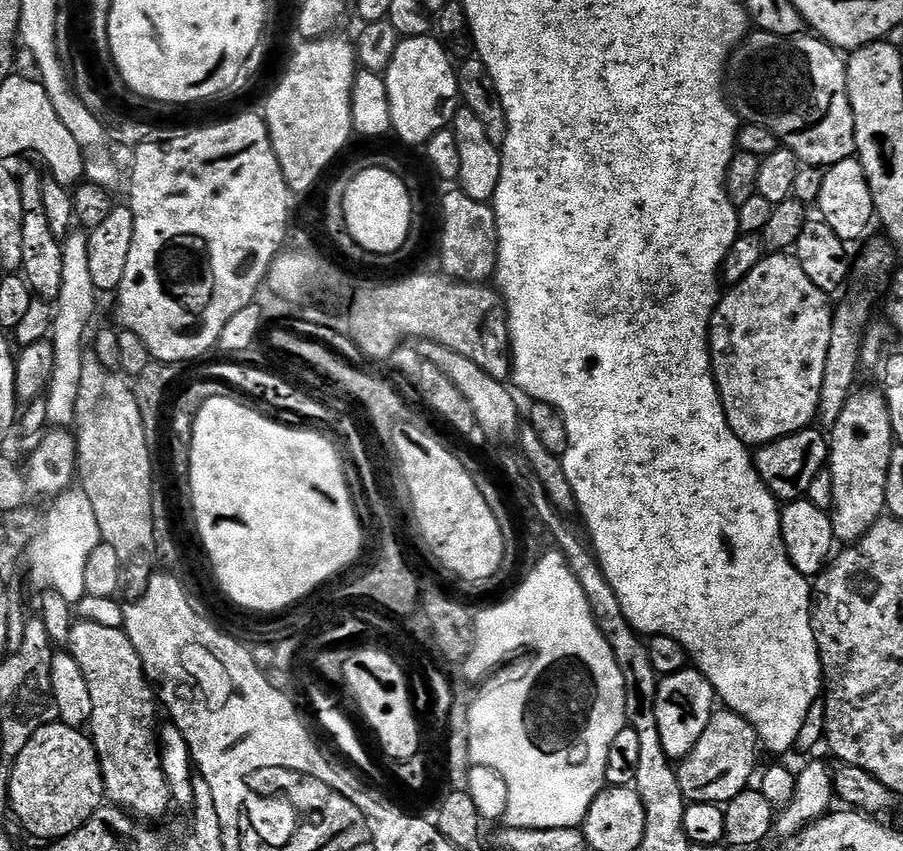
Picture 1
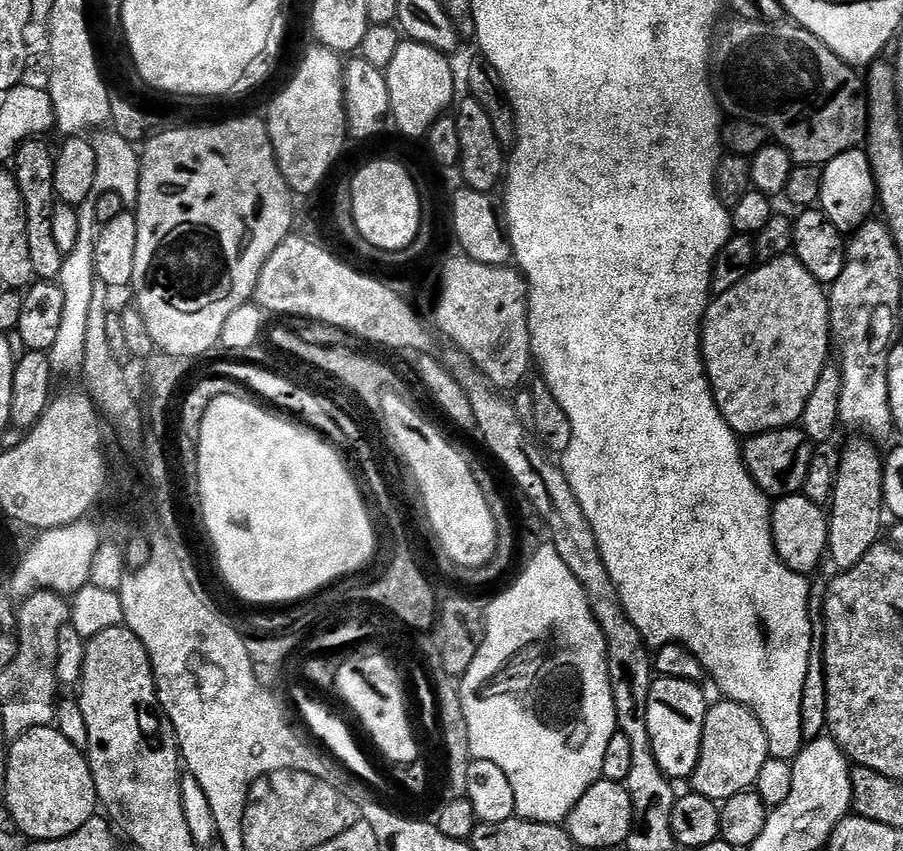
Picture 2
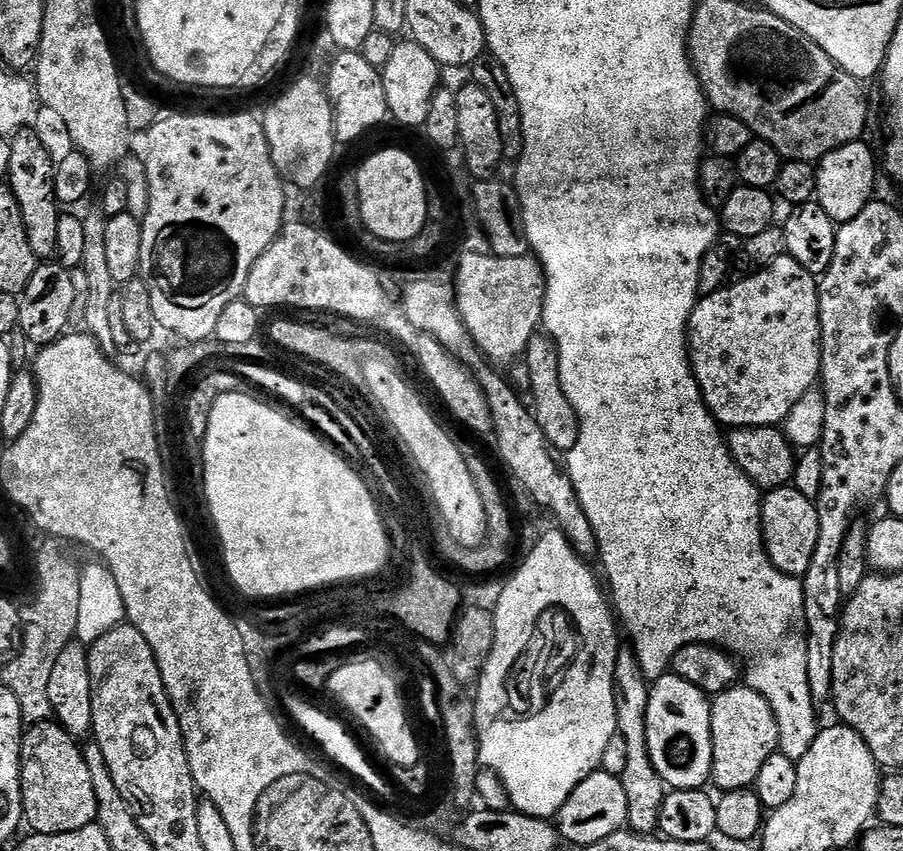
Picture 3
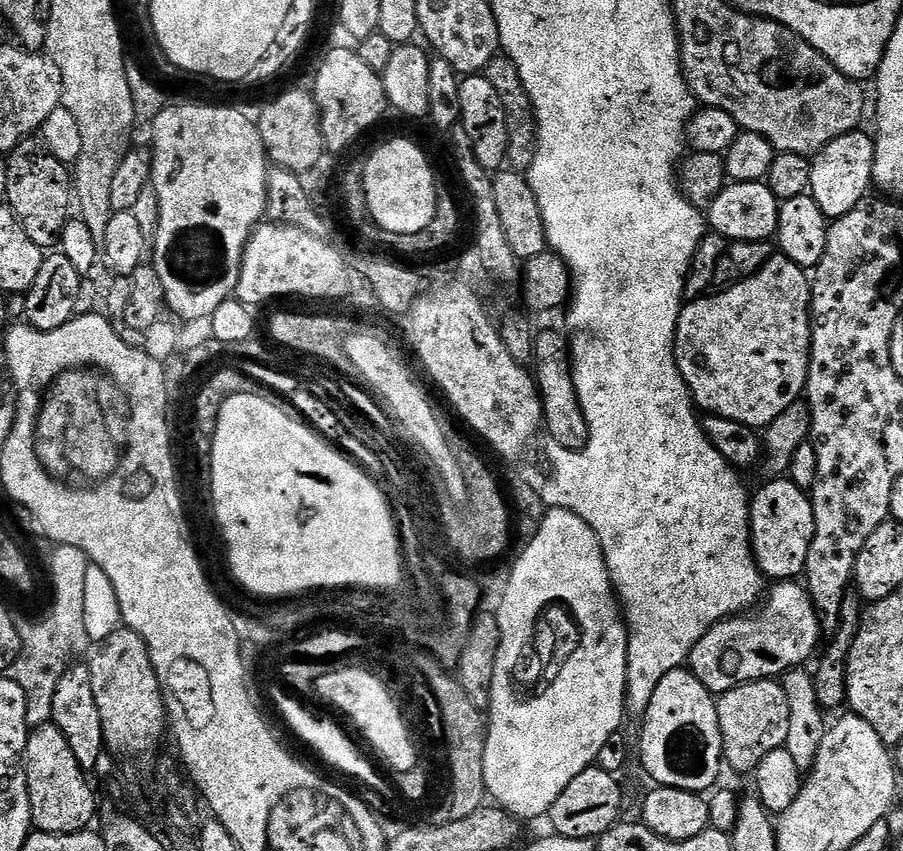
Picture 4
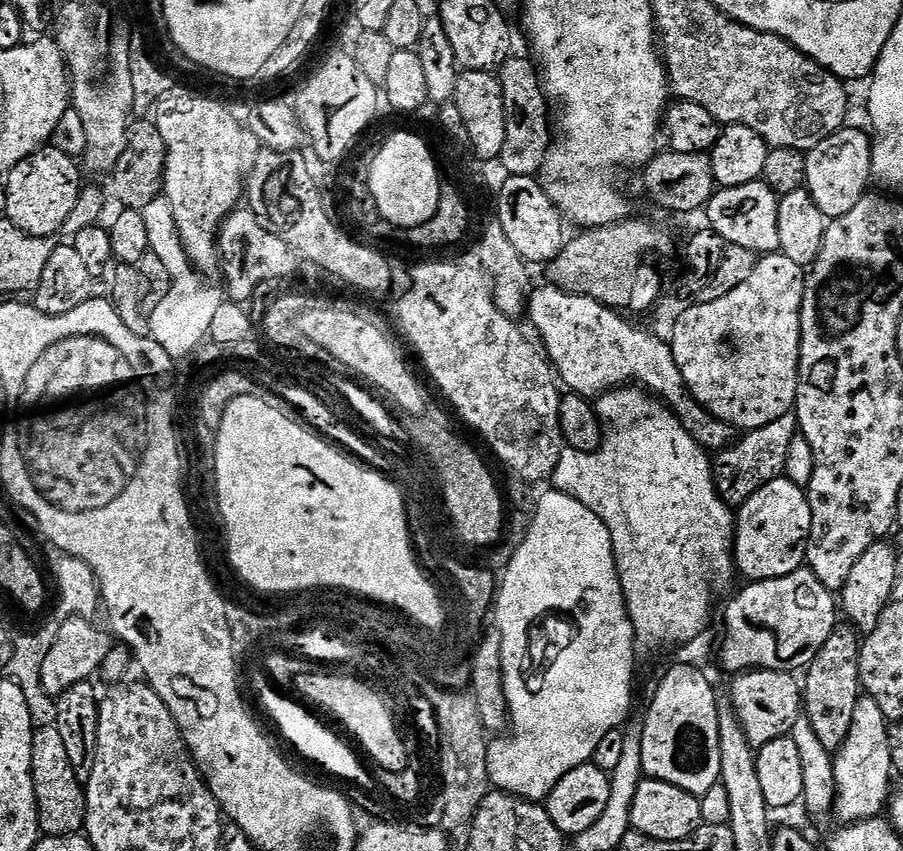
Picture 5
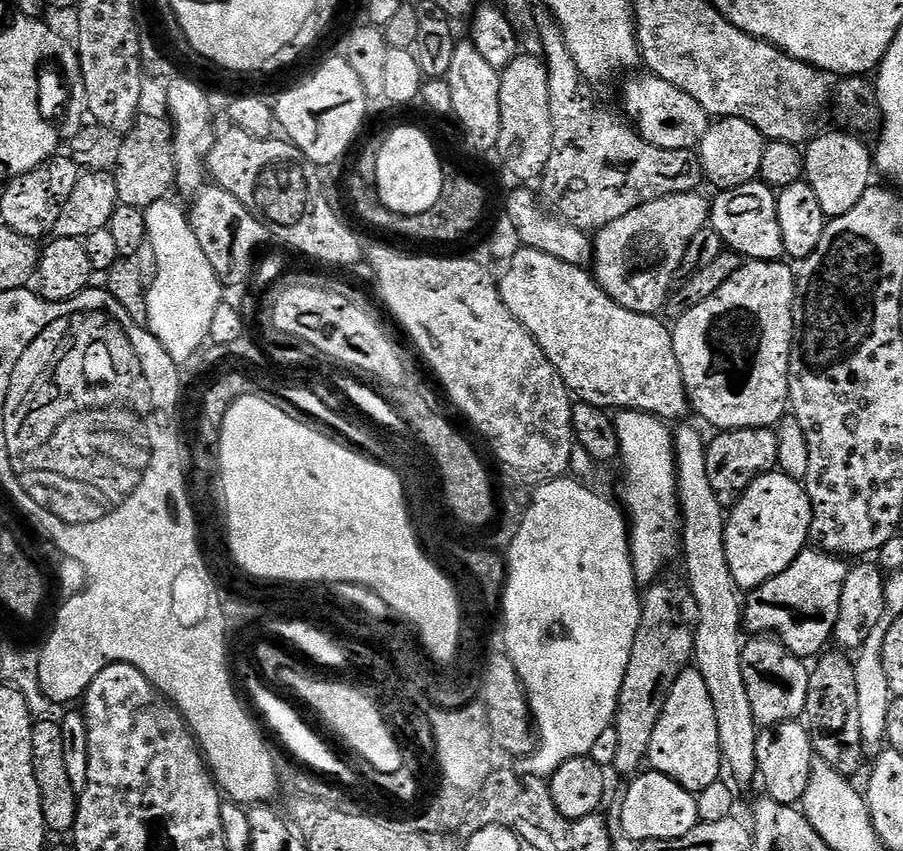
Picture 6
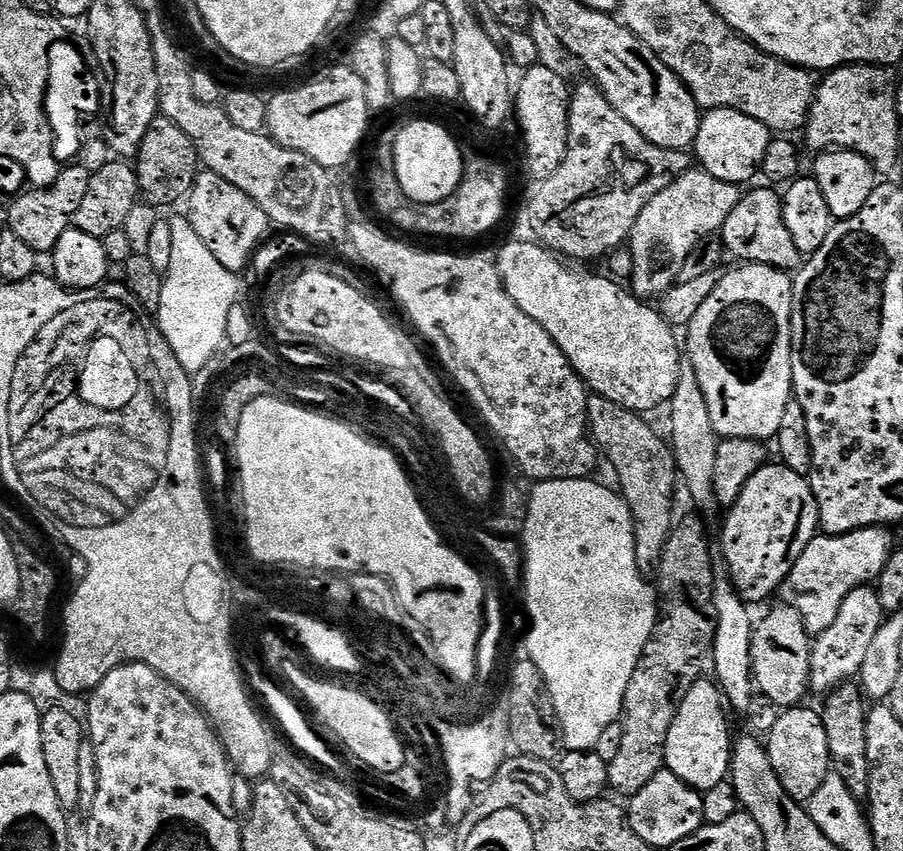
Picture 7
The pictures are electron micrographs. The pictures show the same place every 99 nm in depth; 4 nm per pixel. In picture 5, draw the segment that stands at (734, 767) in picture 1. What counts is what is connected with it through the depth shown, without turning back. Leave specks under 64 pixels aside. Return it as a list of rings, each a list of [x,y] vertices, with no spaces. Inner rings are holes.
[[[758,668],[739,673],[733,680],[736,681],[732,684],[730,707],[740,719],[742,730],[753,749],[759,750],[766,746],[766,742],[774,742],[774,738],[791,733],[794,722],[802,716],[802,684],[793,673]]]

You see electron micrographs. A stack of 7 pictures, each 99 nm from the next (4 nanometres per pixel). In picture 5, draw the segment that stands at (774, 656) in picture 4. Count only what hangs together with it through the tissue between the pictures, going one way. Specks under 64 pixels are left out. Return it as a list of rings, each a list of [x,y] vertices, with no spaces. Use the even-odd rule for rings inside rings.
[[[805,566],[794,570],[790,574],[786,574],[782,578],[770,578],[769,580],[758,580],[748,582],[743,585],[745,588],[733,598],[728,604],[728,609],[724,612],[724,641],[720,644],[720,664],[726,671],[731,674],[739,674],[742,672],[751,672],[758,668],[769,668],[770,670],[778,670],[779,672],[795,673],[796,668],[799,670],[807,669],[810,662],[814,662],[814,658],[818,654],[818,650],[822,650],[822,646],[826,643],[826,638],[830,638],[830,634],[835,630],[838,623],[838,600],[829,588],[822,586],[822,582],[818,582],[818,578],[814,575],[811,568]]]

